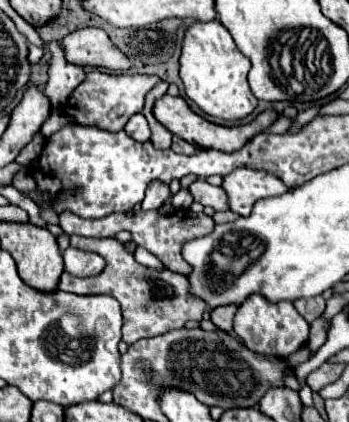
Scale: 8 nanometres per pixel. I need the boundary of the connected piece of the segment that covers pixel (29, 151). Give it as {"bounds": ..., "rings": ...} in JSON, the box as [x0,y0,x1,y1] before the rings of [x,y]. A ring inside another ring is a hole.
{"bounds":[16,133,44,165],"rings":[[[38,133],[20,153],[18,153],[18,157],[16,157],[16,163],[20,163],[20,165],[28,165],[28,163],[32,163],[32,161],[36,161],[38,157],[40,157],[40,153],[42,153],[42,147],[44,147],[44,137]]]}

